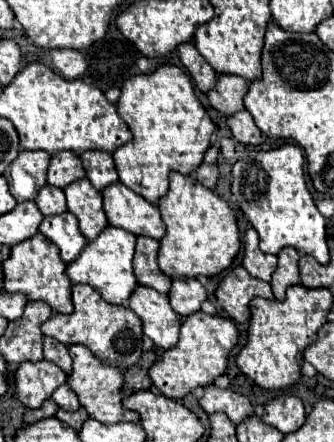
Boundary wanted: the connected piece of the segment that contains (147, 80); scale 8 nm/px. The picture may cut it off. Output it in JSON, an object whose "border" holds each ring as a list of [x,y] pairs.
{"border":[[[160,66],[152,74],[130,76],[122,86],[118,114],[134,134],[132,142],[112,154],[120,182],[152,204],[166,196],[170,172],[192,174],[210,148],[214,124],[196,98],[190,76],[178,66]]]}

